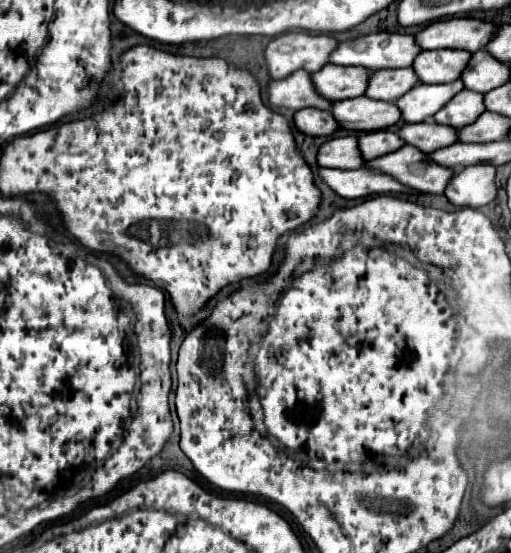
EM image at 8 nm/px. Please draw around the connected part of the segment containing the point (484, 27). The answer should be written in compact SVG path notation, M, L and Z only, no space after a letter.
M447 18L427 24L415 34L415 42L421 50L453 48L473 54L485 48L485 40L489 40L493 28L493 24L475 18Z

